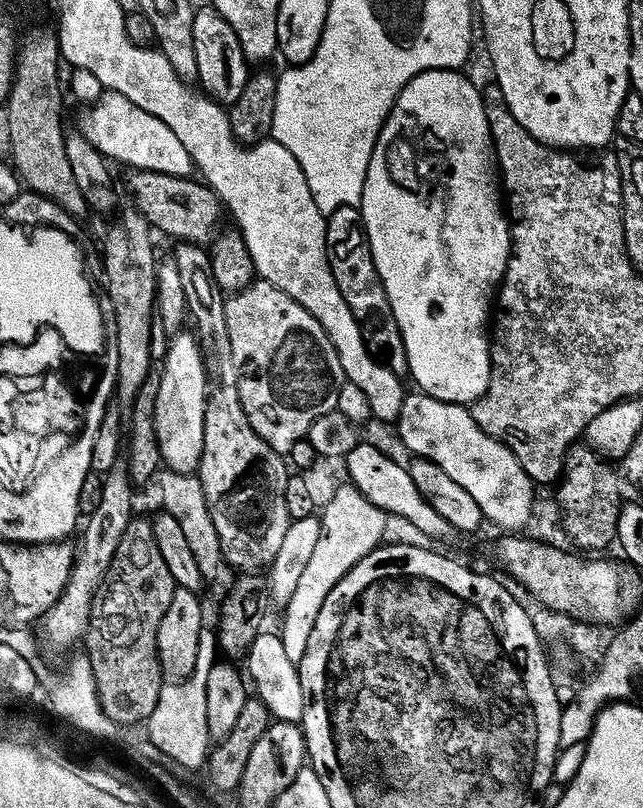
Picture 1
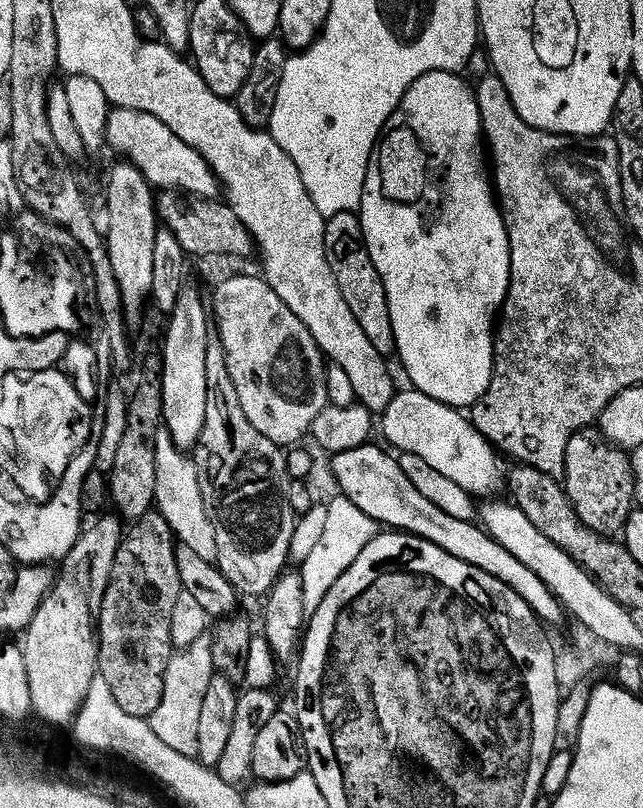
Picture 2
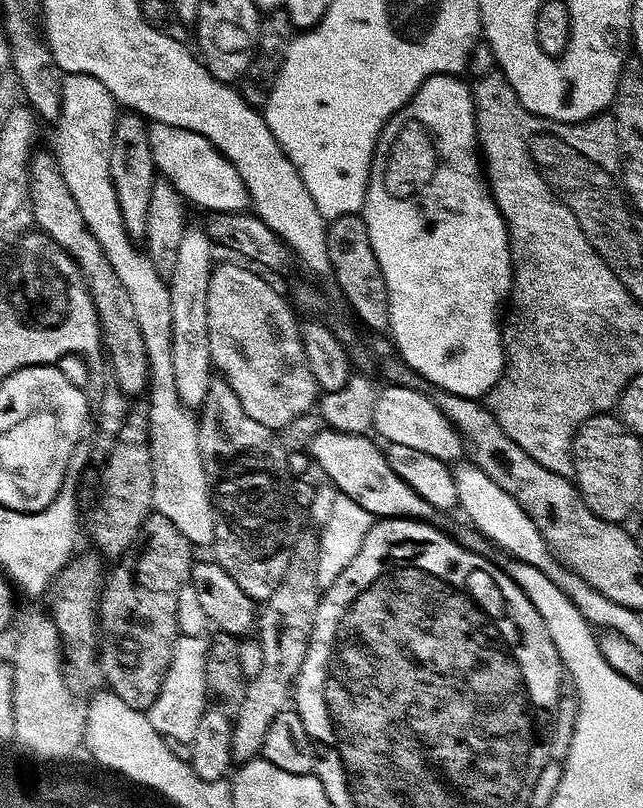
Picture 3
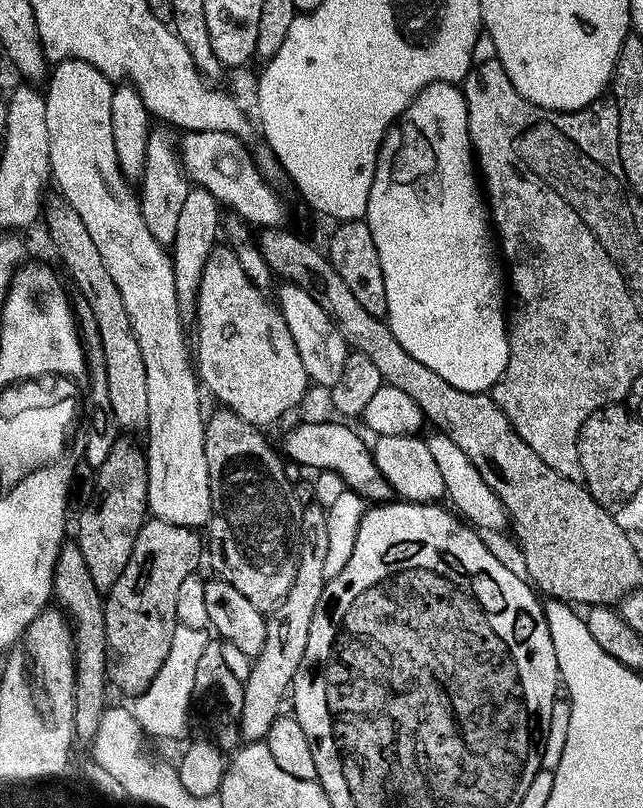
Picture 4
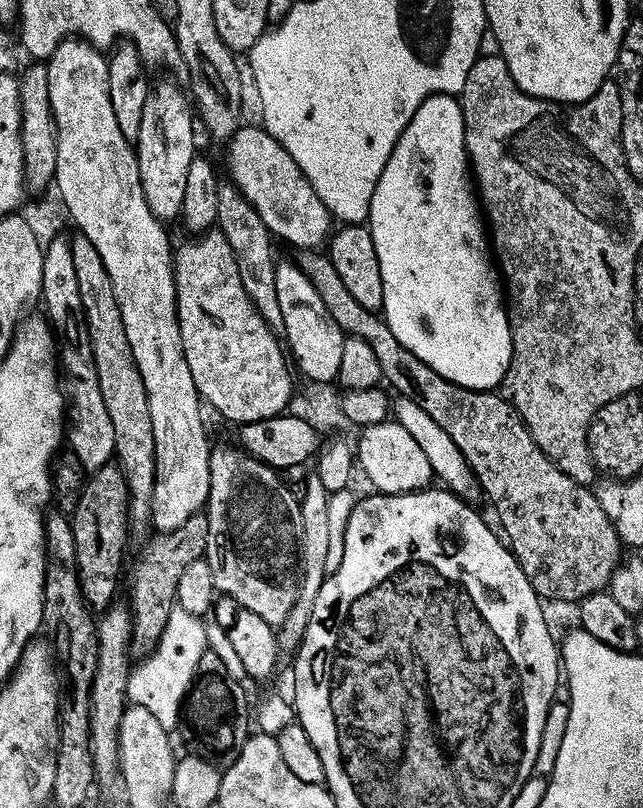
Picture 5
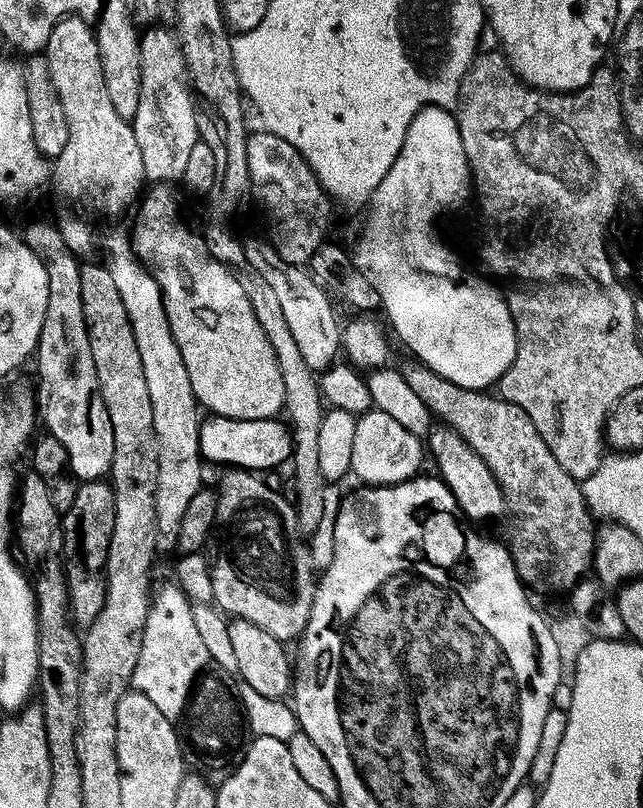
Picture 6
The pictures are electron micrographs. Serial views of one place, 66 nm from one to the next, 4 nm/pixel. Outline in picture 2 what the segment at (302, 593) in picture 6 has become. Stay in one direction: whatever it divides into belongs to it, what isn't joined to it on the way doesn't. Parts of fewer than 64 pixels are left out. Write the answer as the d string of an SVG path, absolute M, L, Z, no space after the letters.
M214 328L209 329L207 334L205 367L206 409L202 430L194 445L194 459L199 472L198 484L203 504L214 526L214 563L221 574L236 587L237 593L263 597L272 589L273 582L285 571L290 560L289 546L298 516L291 509L289 500L292 473L288 470L283 447L256 430L243 413L238 390L235 389L229 367L226 366L225 348L220 333Z

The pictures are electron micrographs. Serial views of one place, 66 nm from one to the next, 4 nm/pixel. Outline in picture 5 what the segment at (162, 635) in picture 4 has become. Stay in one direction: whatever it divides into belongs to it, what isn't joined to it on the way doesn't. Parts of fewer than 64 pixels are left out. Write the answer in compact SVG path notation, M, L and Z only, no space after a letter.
M197 514L190 517L178 530L170 530L153 535L153 540L140 552L136 565L132 568L132 581L128 584L127 607L132 616L131 651L147 653L155 649L160 635L166 629L170 612L177 605L176 591L182 570L190 562L201 559L206 550L208 537L208 517Z

